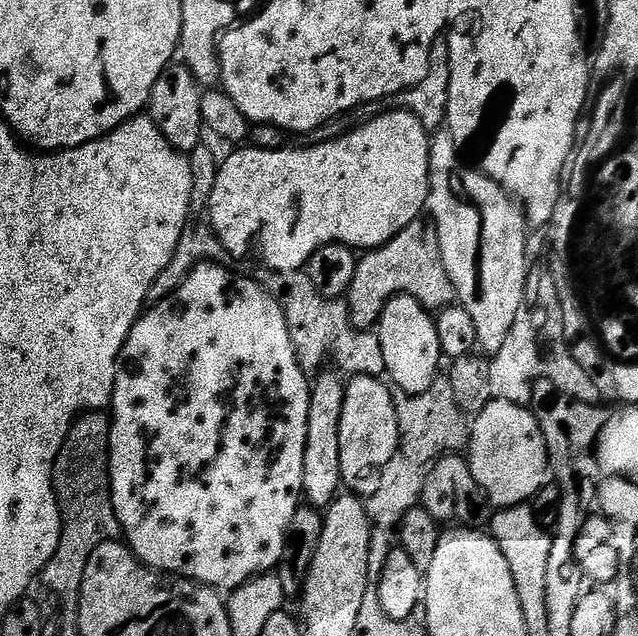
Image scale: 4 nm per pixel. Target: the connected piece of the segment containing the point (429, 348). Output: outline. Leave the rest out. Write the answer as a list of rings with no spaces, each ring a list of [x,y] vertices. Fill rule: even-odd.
[[[398,294],[381,310],[375,333],[382,346],[387,378],[402,390],[402,395],[422,394],[438,377],[437,369],[443,363],[434,315],[411,296]]]

